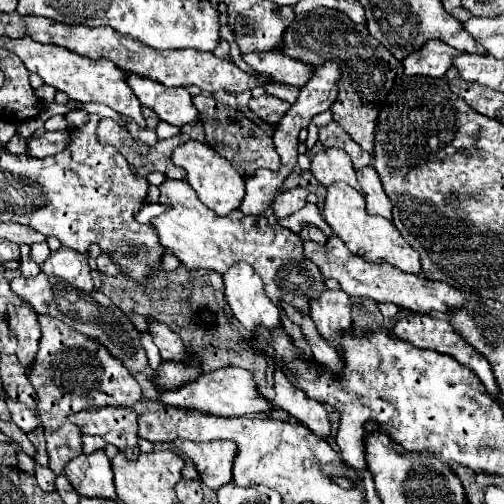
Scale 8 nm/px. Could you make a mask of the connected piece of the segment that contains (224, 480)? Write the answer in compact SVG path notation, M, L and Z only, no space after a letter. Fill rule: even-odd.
M178 438L174 440L174 444L194 462L204 486L216 490L232 482L232 462L236 456L236 444L232 444L230 440L190 442Z

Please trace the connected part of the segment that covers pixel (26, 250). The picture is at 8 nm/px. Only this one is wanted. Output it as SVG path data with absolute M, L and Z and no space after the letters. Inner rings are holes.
M20 246L20 272L26 278L32 278L36 274L40 274L40 266L30 258L30 246Z

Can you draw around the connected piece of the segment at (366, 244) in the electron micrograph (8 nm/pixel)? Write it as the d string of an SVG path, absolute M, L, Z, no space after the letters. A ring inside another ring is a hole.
M336 182L336 184L328 186L328 194L326 194L326 202L324 202L324 220L330 224L334 234L338 234L346 242L346 246L354 254L362 254L370 262L388 262L388 264L400 268L402 272L410 272L410 274L422 272L418 252L402 238L398 228L386 218L366 214L364 196L360 192L356 192L354 188L350 188L348 184Z

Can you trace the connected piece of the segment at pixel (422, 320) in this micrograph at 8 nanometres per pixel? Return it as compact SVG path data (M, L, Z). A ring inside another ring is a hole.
M410 314L406 318L402 318L394 328L392 328L392 334L400 340L406 340L410 344L414 344L416 348L428 348L428 350L434 350L434 352L440 352L440 354L448 354L452 358L456 358L462 366L468 366L470 370L474 370L480 380L484 382L484 386L488 388L488 392L492 396L498 394L498 386L496 386L496 380L494 380L494 374L492 374L492 368L488 366L488 360L484 360L482 354L478 354L470 344L466 344L462 340L460 334L454 332L452 324L448 320L436 320L436 318L430 318L430 316L422 316L422 314Z

